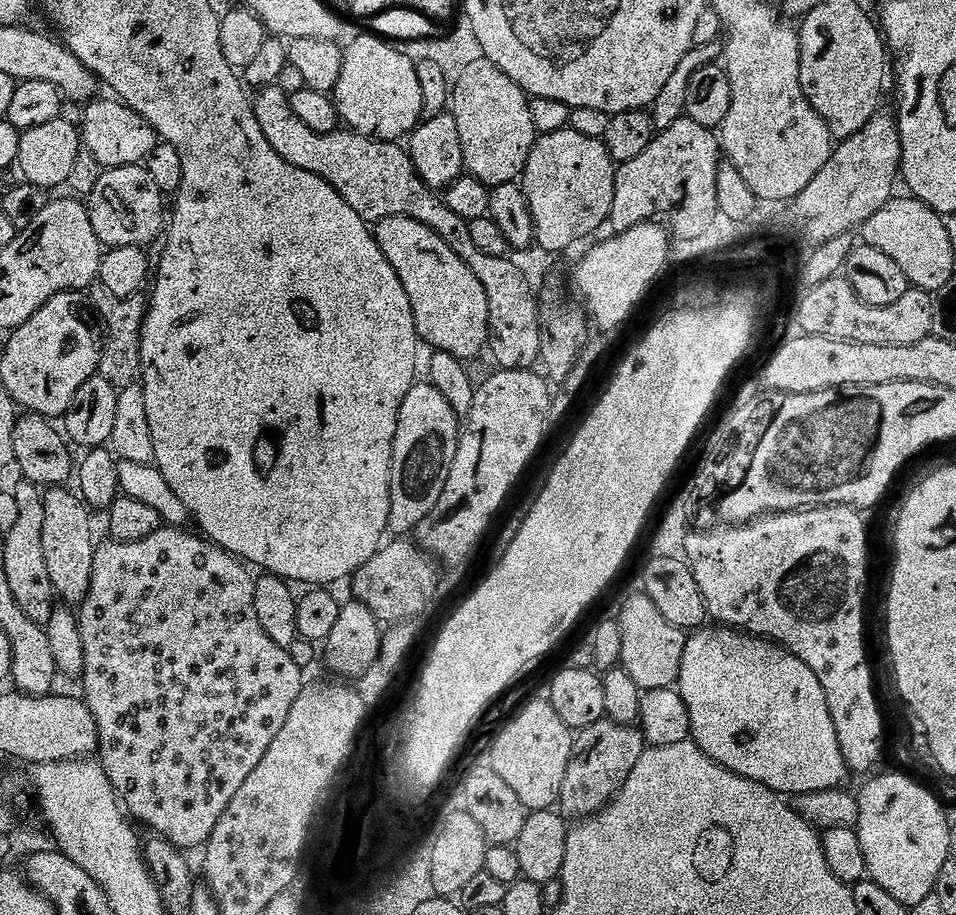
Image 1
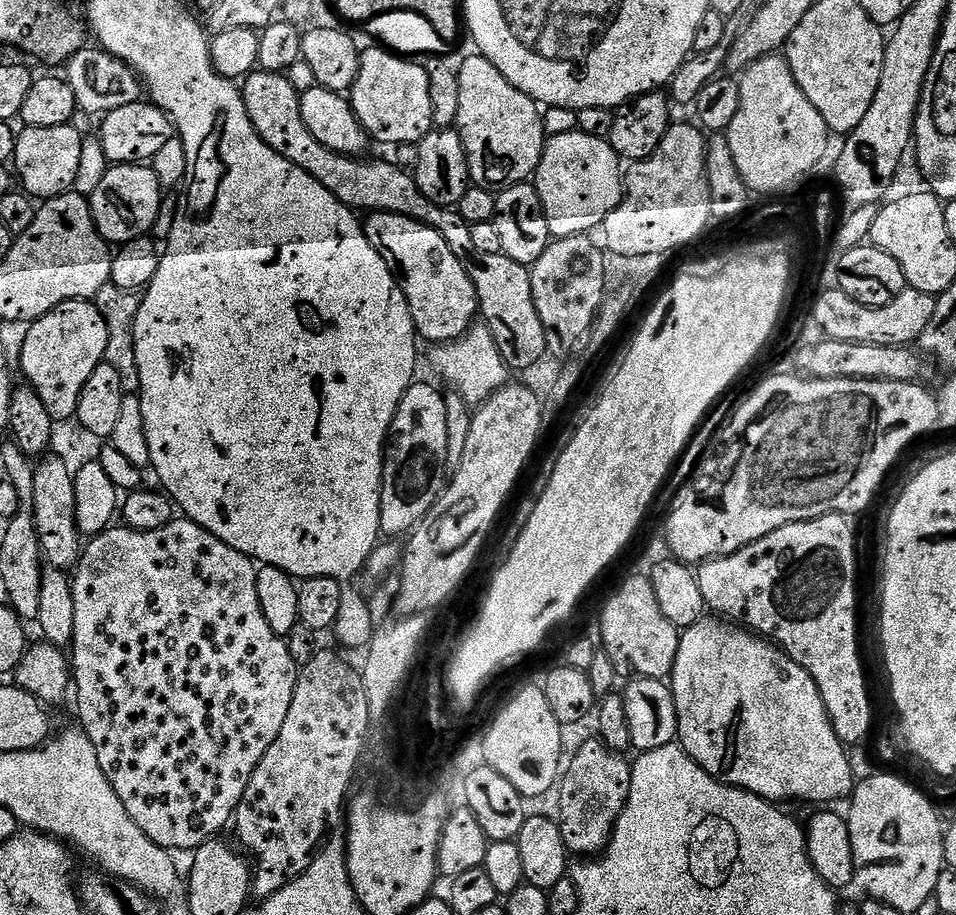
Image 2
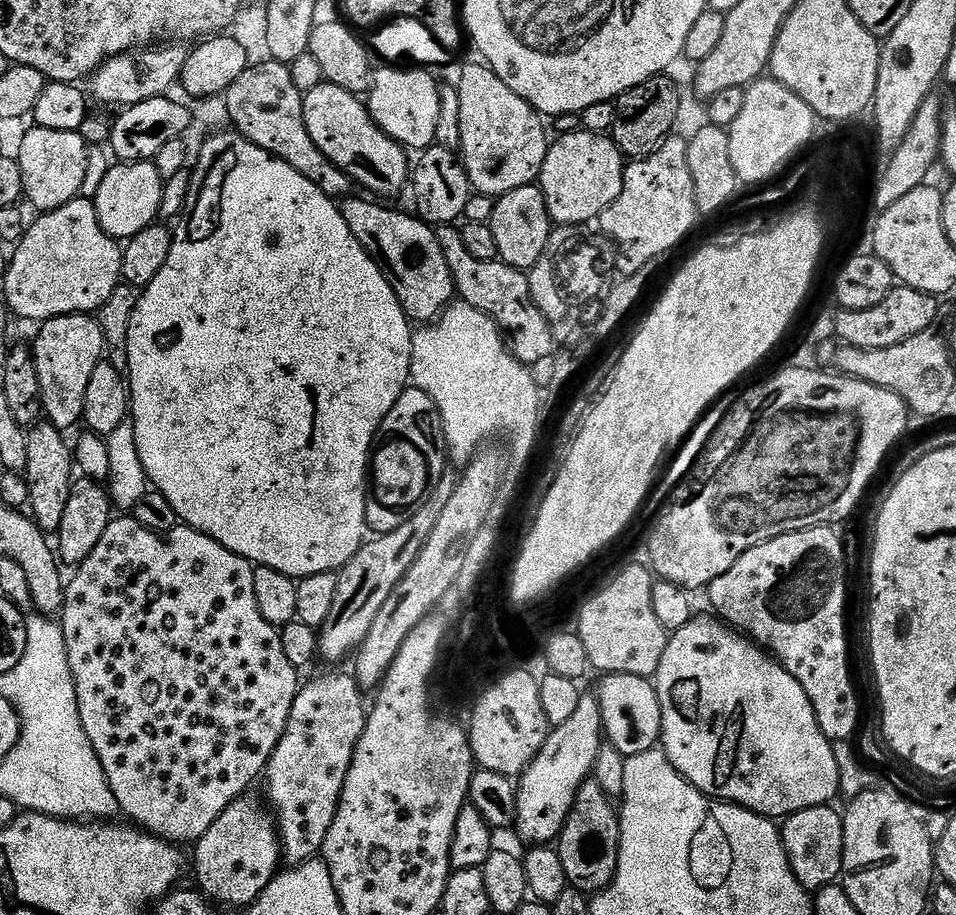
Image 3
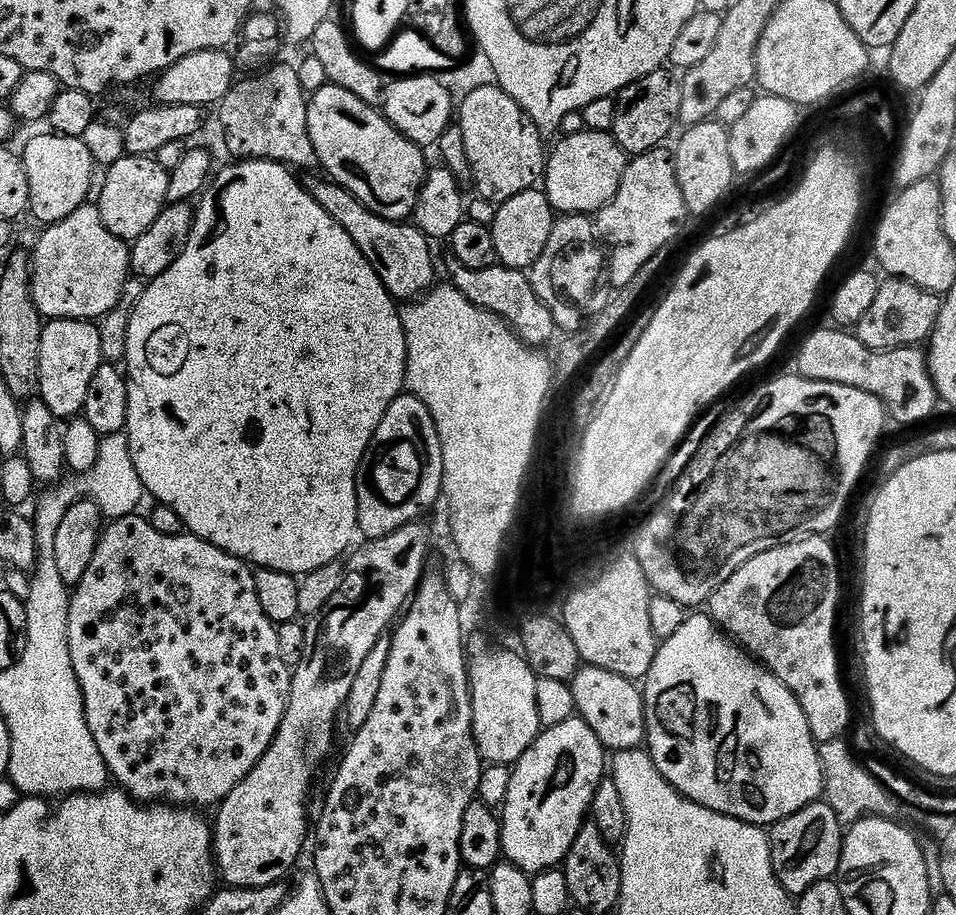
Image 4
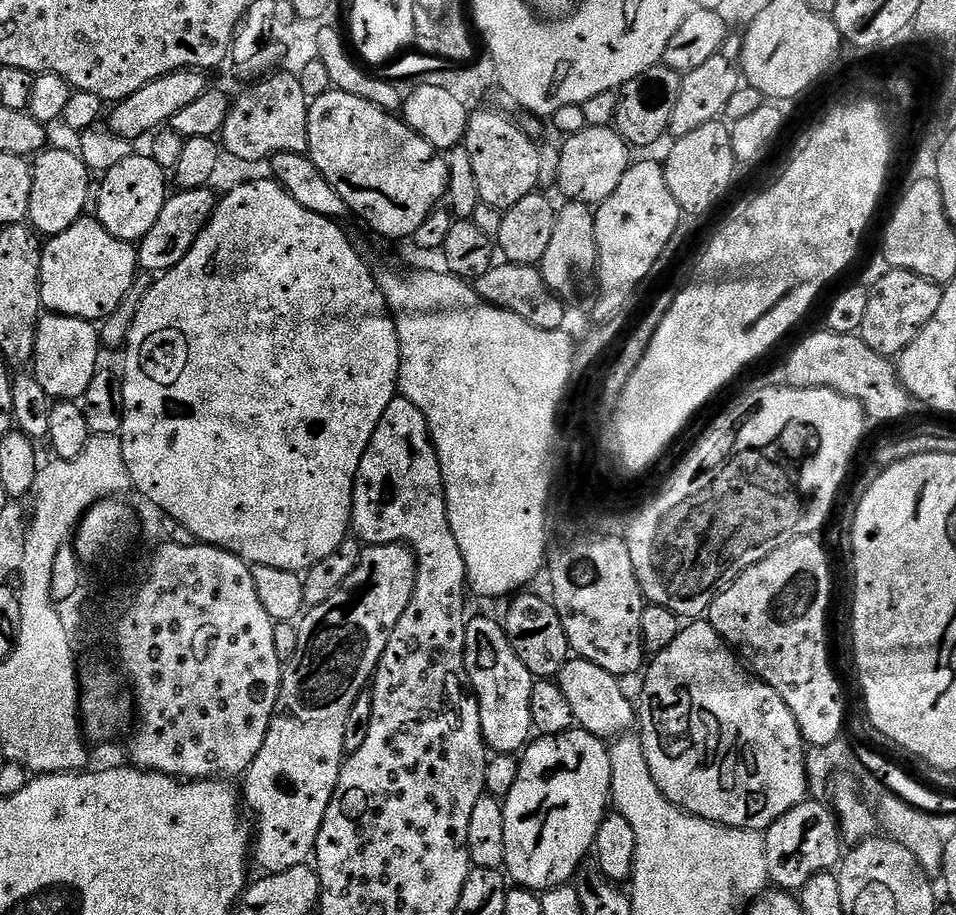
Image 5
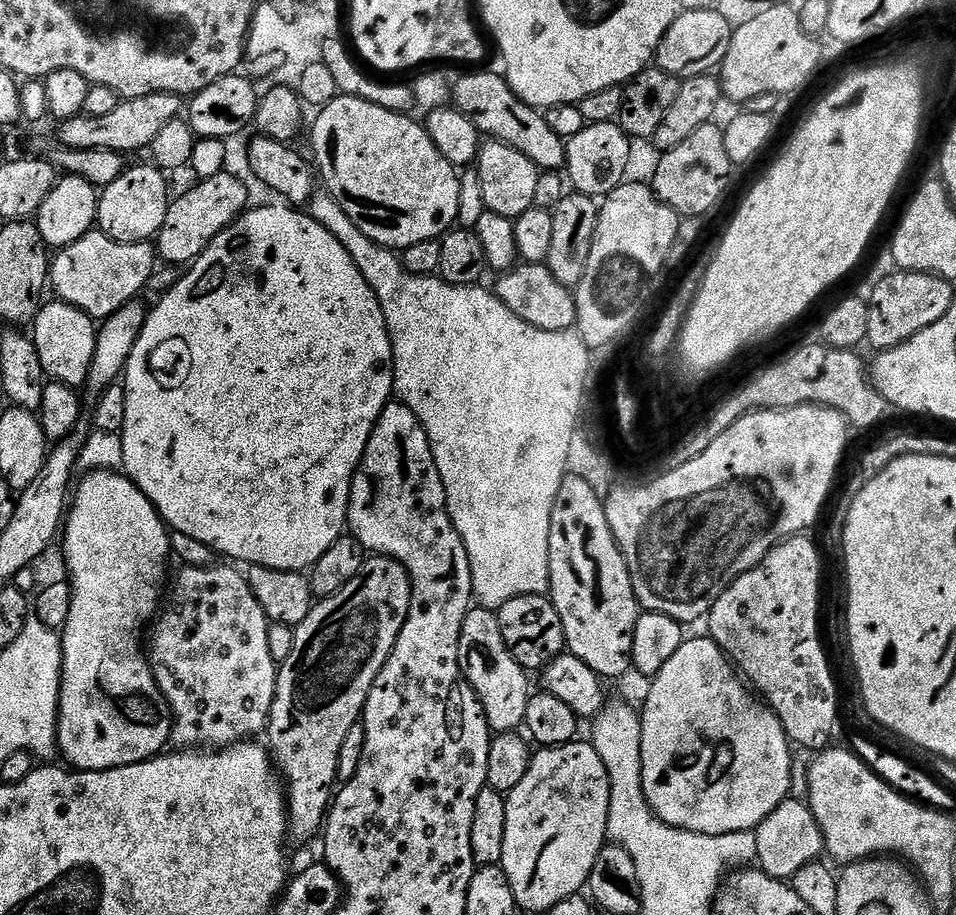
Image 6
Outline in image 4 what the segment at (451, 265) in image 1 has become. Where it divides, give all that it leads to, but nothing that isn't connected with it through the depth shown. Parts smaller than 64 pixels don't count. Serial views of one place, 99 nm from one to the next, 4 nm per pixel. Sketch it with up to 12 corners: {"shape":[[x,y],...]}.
{"shape":[[341,184],[303,191],[354,242],[400,302],[437,283],[415,223],[374,214]]}

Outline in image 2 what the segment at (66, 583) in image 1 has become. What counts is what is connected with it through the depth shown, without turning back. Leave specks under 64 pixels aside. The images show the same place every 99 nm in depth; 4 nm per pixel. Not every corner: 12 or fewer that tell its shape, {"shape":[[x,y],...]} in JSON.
{"shape":[[53,454],[35,465],[32,517],[43,559],[75,569],[76,478]]}

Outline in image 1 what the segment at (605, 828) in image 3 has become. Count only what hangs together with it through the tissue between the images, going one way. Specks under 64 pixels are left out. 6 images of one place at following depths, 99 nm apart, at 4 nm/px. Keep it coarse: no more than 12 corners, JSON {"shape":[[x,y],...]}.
{"shape":[[605,718],[572,741],[559,811],[601,812],[645,750],[643,731]]}

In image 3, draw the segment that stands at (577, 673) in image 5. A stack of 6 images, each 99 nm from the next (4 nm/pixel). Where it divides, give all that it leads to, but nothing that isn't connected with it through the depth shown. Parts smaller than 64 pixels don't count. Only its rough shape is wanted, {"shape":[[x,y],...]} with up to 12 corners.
{"shape":[[608,674],[602,732],[627,758],[660,744],[651,679]]}

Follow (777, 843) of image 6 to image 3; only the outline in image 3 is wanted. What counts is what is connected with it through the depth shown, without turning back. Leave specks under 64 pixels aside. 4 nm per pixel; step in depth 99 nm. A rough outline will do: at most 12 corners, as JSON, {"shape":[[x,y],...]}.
{"shape":[[831,805],[781,827],[793,874],[809,892],[835,883],[844,821]]}

